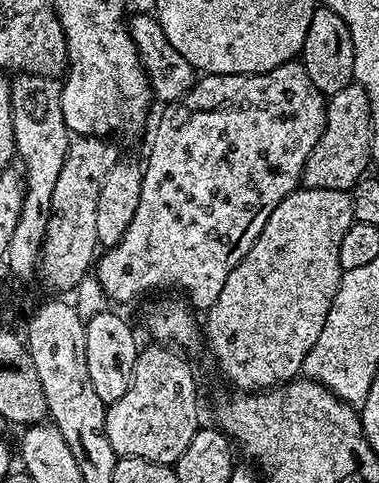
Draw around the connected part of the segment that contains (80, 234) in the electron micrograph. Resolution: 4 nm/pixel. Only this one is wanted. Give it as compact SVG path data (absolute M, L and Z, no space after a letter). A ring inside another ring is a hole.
M75 137L70 140L64 164L53 187L50 215L45 229L41 271L51 279L59 279L63 291L71 291L83 278L88 278L97 259L95 213L97 193L105 173L116 162L114 142L103 137Z

